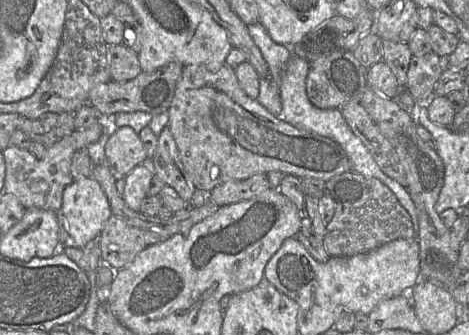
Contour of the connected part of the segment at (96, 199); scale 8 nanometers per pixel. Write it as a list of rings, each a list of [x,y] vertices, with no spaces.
[[[92,176],[76,179],[65,188],[61,212],[65,217],[66,230],[75,241],[75,248],[84,248],[99,236],[112,215],[110,203],[103,188]]]

